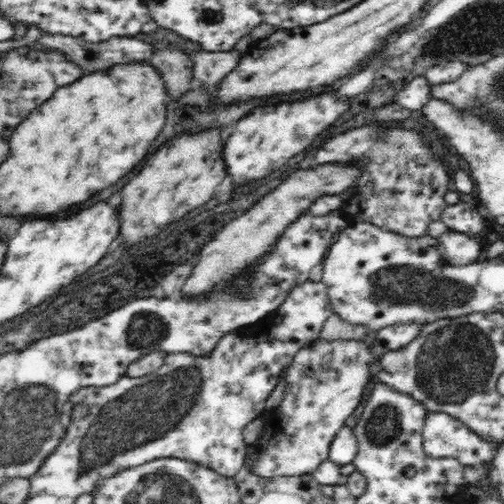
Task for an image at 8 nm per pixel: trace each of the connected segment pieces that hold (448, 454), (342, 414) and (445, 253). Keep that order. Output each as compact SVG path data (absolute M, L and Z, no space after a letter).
M429 412L422 430L423 454L430 457L457 459L462 464L484 464L492 468L492 461L499 459L501 441L485 440L468 428L461 420L446 413Z
M316 339L309 345L302 347L293 358L291 365L289 366L290 370L288 371L288 377L286 377L286 388L283 394L282 402L280 402L280 406L278 406L278 422L274 422L274 424L270 424L272 426L272 438L260 448L260 456L256 458L256 462L254 462L254 473L258 476L264 476L268 478L274 478L279 476L302 476L306 474L311 474L324 462L324 460L328 460L329 448L332 440L334 440L334 436L336 436L336 432L340 430L344 426L344 422L346 422L346 418L348 416L352 416L354 414L354 410L358 404L360 404L360 400L362 400L362 396L364 396L364 392L366 392L366 386L372 382L372 378L374 378L374 372L372 371L372 366L375 365L377 357L370 353L370 345L365 344L363 341L359 340L333 340L328 341L324 339Z
M449 229L438 239L441 256L449 266L469 267L472 262L480 258L480 252L484 248L484 245L475 239L475 236Z

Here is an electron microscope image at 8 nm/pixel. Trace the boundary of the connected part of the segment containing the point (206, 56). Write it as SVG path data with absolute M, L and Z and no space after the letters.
M235 49L220 52L198 51L195 55L190 55L193 78L201 80L206 88L214 88L219 80L233 72L240 56L243 54Z

